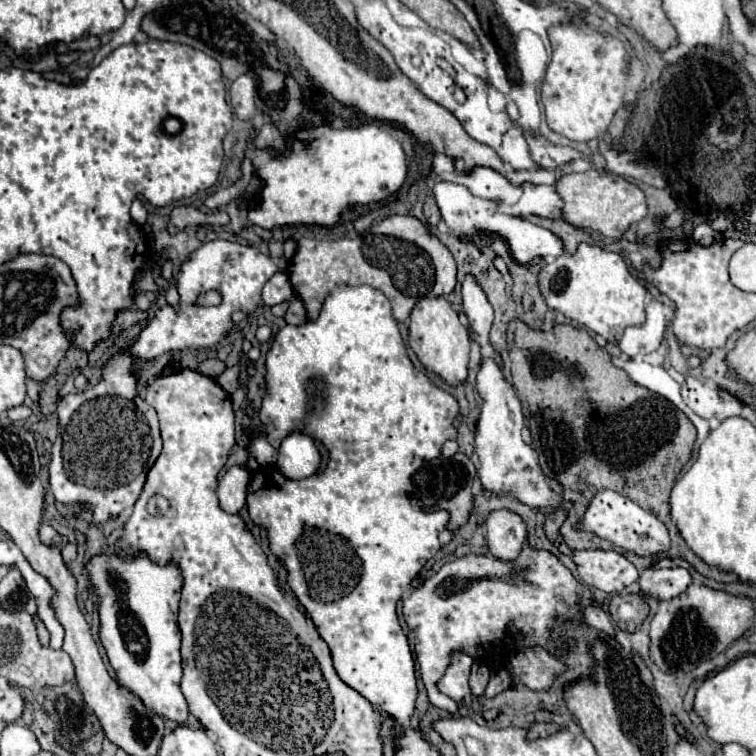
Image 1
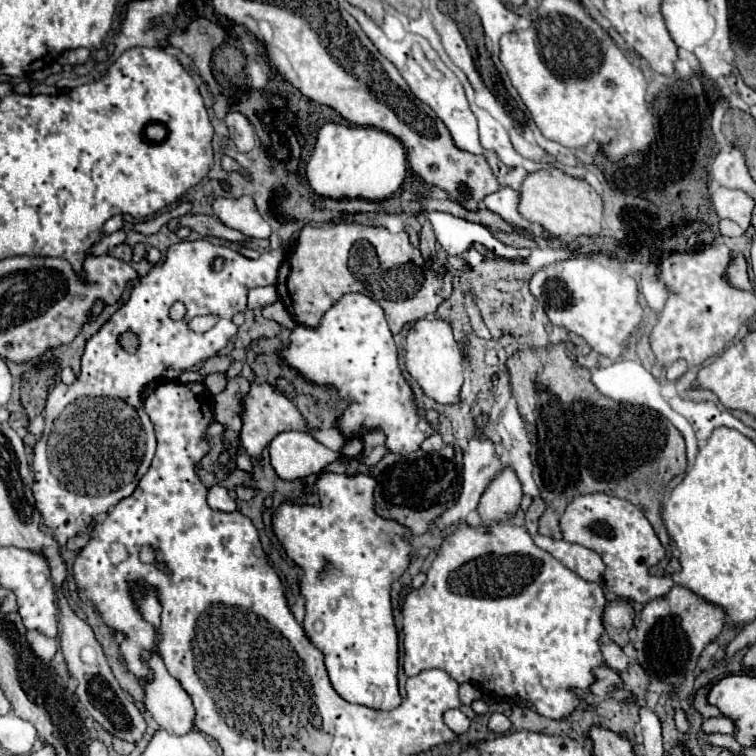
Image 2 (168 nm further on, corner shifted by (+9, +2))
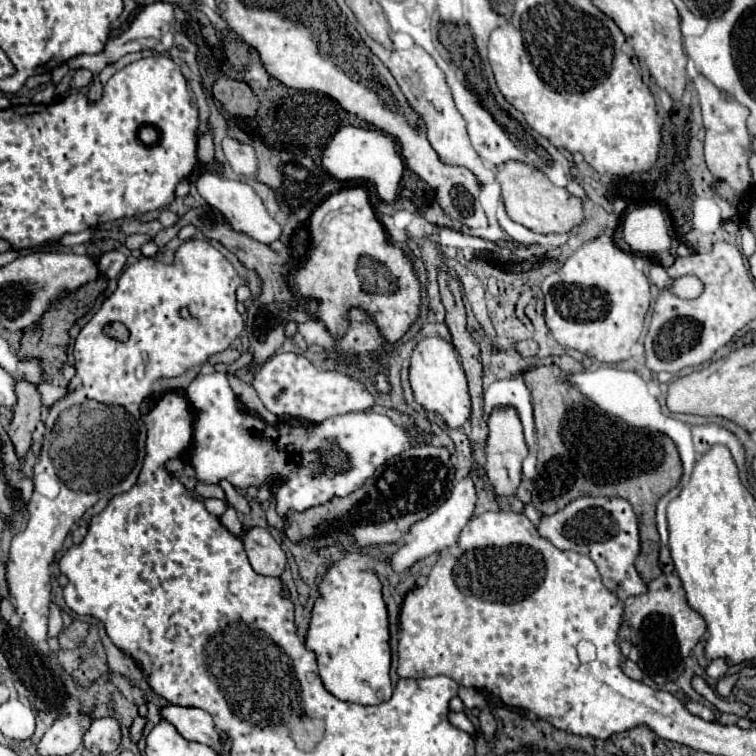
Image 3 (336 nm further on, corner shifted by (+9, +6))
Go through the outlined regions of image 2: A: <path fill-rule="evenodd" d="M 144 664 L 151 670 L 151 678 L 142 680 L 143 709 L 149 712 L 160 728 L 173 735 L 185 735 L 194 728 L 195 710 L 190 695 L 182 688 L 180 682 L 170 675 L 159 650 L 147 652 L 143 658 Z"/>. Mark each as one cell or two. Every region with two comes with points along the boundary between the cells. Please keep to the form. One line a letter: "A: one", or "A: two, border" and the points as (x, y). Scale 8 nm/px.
A: one

